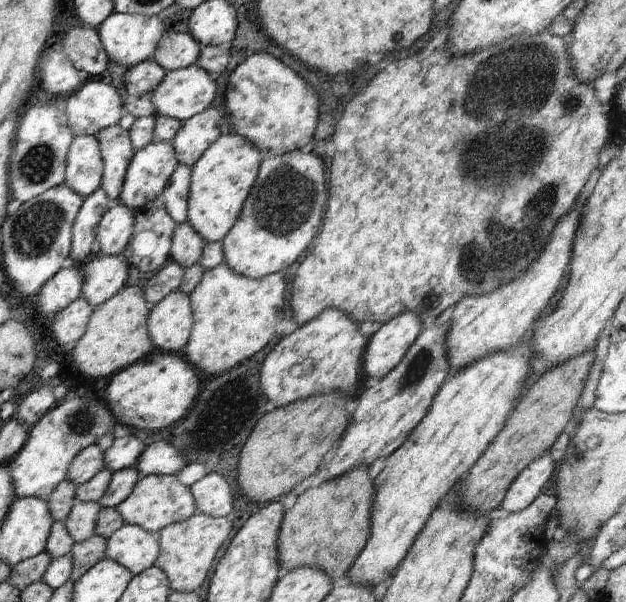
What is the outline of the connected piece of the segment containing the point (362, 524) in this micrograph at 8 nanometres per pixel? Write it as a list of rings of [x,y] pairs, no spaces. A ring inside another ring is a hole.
[[[357,466],[337,479],[301,493],[295,505],[284,513],[279,528],[277,543],[280,567],[290,571],[312,567],[325,572],[333,582],[346,575],[370,534],[374,481],[369,481],[368,468]]]

